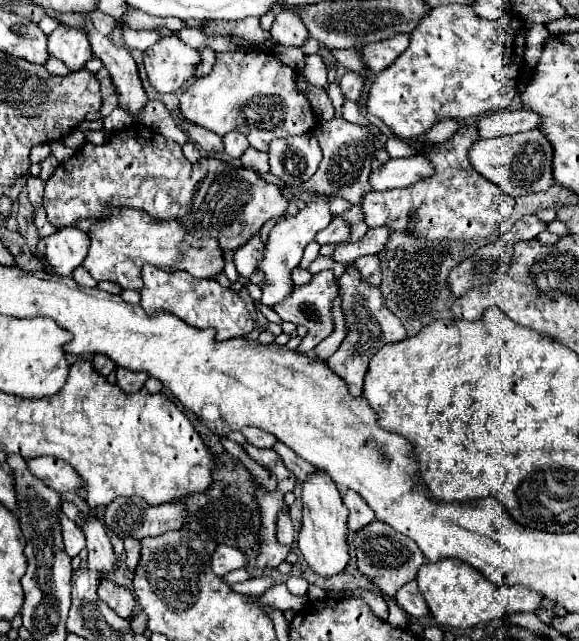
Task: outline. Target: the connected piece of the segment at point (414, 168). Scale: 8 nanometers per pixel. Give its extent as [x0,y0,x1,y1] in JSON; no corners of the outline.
[370,155,432,191]

